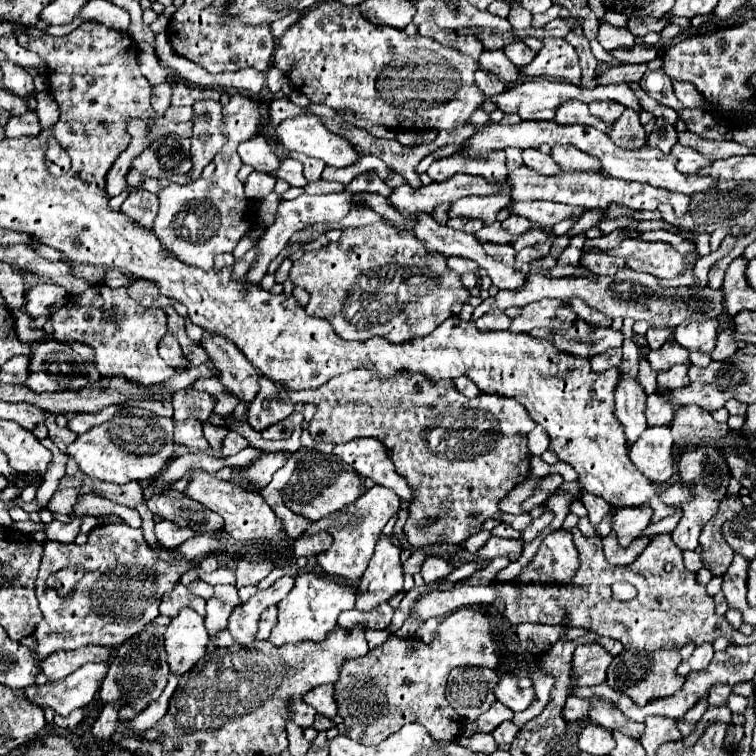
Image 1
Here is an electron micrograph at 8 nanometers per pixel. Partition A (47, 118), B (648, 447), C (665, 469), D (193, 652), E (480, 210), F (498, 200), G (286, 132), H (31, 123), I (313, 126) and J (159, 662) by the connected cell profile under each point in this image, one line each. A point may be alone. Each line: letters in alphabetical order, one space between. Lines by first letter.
A
B C
D
E F
G I
H
J

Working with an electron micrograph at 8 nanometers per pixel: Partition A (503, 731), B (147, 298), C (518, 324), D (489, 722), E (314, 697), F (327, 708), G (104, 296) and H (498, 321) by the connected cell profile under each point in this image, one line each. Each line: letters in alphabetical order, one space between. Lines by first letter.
A
B
C
D
E F
G
H

